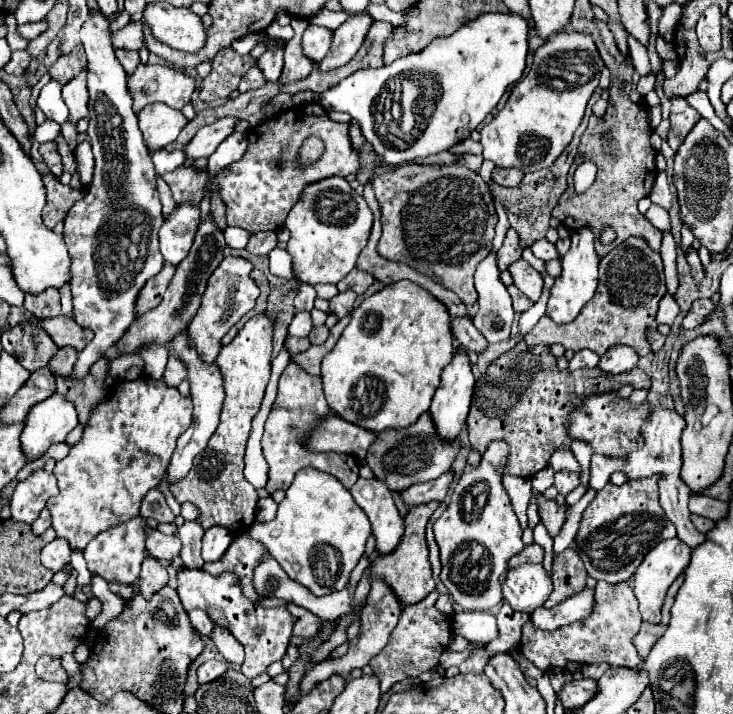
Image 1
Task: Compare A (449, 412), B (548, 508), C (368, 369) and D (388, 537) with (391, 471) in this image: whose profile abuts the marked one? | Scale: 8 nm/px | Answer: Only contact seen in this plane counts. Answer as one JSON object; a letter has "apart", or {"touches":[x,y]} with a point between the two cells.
{"A":{"touches":[436,433]},"B":"apart","C":{"touches":[403,428]},"D":{"touches":[383,482]}}

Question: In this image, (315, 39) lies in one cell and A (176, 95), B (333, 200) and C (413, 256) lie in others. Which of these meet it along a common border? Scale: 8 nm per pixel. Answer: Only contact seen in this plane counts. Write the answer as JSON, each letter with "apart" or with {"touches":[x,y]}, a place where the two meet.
{"A":"apart","B":"apart","C":"apart"}

